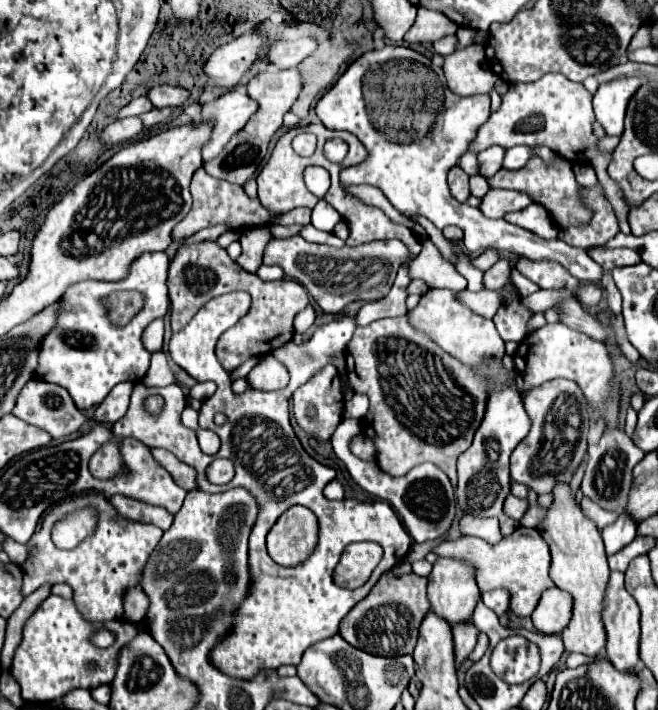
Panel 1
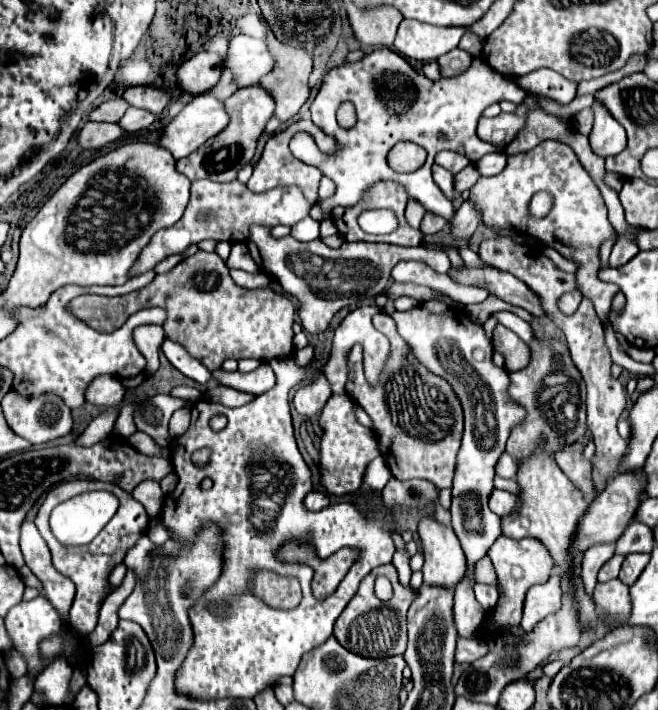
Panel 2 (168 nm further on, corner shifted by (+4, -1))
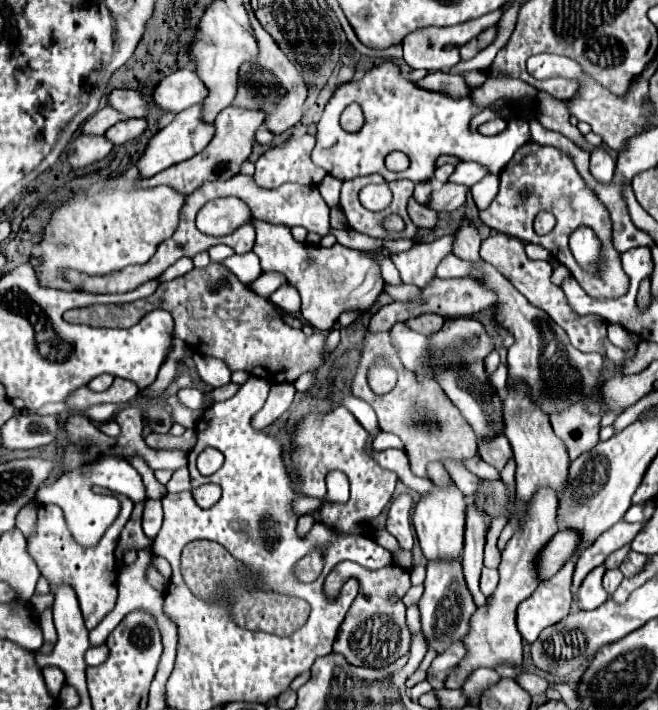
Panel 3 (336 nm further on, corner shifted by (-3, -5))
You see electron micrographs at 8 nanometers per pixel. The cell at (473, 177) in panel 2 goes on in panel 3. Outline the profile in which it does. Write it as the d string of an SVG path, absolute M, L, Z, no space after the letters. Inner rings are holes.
M447 182L439 190L431 192L427 208L435 210L435 212L443 212L443 210L451 212L451 210L457 210L459 206L465 204L465 196L467 196L467 188Z

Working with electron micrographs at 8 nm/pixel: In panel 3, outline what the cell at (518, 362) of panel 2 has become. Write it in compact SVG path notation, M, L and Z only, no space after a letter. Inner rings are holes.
M385 282L384 291L388 293L394 301L409 302L413 298L417 298L421 293L421 290L414 285L401 284L399 286L393 286Z

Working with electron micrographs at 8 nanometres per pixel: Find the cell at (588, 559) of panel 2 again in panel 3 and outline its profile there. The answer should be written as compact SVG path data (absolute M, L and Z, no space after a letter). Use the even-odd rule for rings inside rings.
M599 566L599 568L593 568L591 574L585 576L585 580L581 582L577 594L575 594L575 602L581 610L591 610L591 608L597 608L599 604L603 604L609 594L603 590L601 586L601 578L605 574L605 568Z

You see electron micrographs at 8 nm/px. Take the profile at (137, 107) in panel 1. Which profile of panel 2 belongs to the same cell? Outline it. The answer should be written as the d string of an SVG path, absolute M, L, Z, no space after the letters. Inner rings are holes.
M124 98L108 100L108 102L100 104L100 106L90 114L90 120L94 120L94 122L118 122L128 108L130 108L130 104L128 104Z

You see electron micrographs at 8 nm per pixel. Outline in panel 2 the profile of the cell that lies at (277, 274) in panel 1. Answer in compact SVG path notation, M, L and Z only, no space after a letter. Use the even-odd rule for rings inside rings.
M235 242L230 252L230 260L226 262L230 268L240 268L244 272L258 272L260 268L256 266L252 256L250 256L247 245L244 242Z

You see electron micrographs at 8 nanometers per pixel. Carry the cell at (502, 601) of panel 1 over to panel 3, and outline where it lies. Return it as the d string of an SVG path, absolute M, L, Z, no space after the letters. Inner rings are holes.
M483 568L483 574L481 574L481 592L485 596L491 596L491 592L495 592L497 582L499 582L497 570L495 568Z

